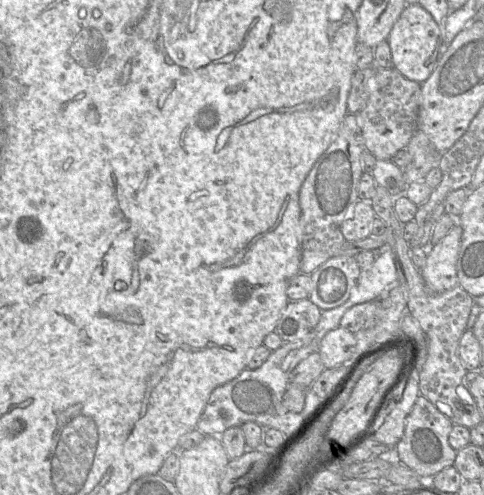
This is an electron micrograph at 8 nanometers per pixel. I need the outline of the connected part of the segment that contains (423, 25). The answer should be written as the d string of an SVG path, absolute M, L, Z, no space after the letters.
M407 4L400 17L395 22L387 38L389 43L393 68L406 78L423 83L433 72L447 47L443 42L443 34L432 15L420 4Z

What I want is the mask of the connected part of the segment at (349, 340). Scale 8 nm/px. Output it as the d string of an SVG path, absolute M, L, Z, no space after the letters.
M341 326L327 332L318 350L325 368L333 368L348 362L356 344L355 333Z

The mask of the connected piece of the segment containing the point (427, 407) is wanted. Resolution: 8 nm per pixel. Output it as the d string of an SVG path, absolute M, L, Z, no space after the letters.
M420 394L405 419L402 438L391 448L391 457L414 470L423 479L431 479L444 468L454 464L457 451L449 444L449 434L453 425L445 414Z

